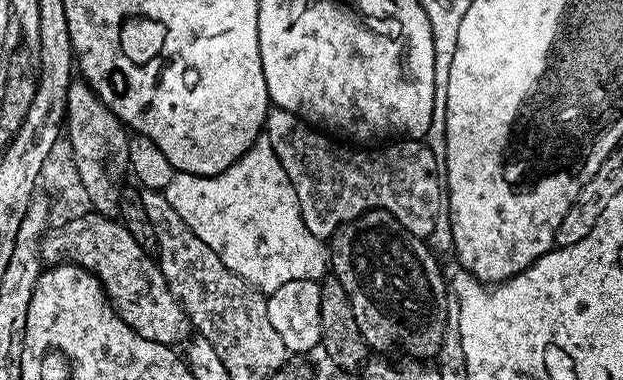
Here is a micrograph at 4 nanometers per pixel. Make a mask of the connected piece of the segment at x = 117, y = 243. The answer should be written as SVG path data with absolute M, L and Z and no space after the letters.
M86 211L80 219L59 229L50 229L42 240L41 259L46 263L69 263L87 269L102 284L102 290L120 319L124 319L136 335L171 347L191 336L190 319L172 295L157 260L146 253L144 247L128 235L122 222L113 216Z

